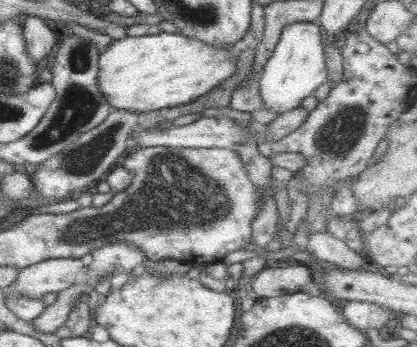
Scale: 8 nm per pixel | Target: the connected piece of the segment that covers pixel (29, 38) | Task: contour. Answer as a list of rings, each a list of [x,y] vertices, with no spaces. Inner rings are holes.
[[[21,17],[22,35],[24,38],[24,49],[26,55],[34,63],[38,63],[42,57],[50,53],[56,38],[52,30],[38,17]]]

